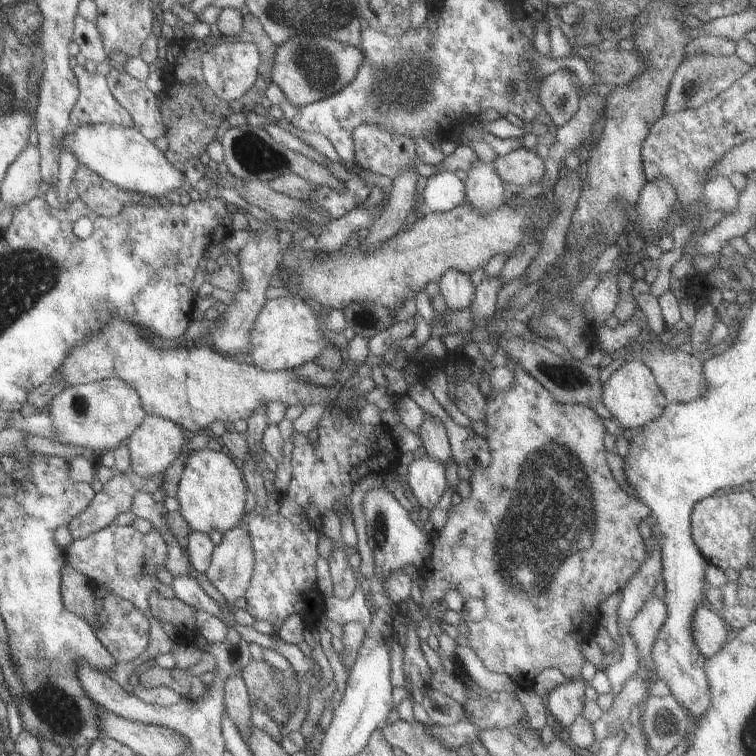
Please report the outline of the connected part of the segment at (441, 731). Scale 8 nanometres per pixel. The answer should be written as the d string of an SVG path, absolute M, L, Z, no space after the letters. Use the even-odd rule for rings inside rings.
M469 719L451 725L441 725L440 723L438 726L426 725L426 732L432 734L436 740L442 742L442 746L446 746L450 750L456 750L464 743L480 742L478 736L482 729L483 726L475 725Z

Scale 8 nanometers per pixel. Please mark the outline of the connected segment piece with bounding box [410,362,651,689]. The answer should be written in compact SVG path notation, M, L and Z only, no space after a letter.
M515 362L516 368L511 375L514 376L512 386L506 392L500 390L491 390L490 397L486 401L486 442L490 450L490 464L488 468L474 468L470 474L470 496L463 498L462 501L450 508L446 524L438 530L438 536L431 540L432 554L426 561L426 567L423 570L423 576L426 586L421 590L421 597L410 603L410 606L424 606L426 610L434 613L435 607L439 601L450 590L456 590L463 598L463 602L468 602L470 598L482 600L486 606L486 612L480 620L472 620L466 614L464 622L468 630L465 635L469 637L469 647L484 659L486 670L497 672L498 674L508 674L518 686L534 685L534 678L546 668L558 668L567 679L582 677L582 666L588 660L582 656L580 640L588 638L590 634L578 634L584 628L594 630L600 619L600 604L610 595L622 591L623 586L638 572L640 564L646 558L648 542L638 533L638 524L645 520L651 513L646 504L638 501L628 492L624 492L614 480L614 474L606 462L607 449L604 444L604 436L608 430L604 426L604 420L598 416L591 408L581 404L560 404L554 400L554 396L538 382L534 382L532 376L520 366L520 362Z

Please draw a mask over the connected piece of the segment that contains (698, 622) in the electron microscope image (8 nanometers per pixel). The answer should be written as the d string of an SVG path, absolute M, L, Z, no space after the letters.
M698 604L692 614L692 638L694 646L702 652L702 656L718 654L724 644L736 632L724 622L724 618L714 608L706 604Z

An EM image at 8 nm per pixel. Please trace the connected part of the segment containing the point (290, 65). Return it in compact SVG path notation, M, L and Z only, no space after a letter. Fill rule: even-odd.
M300 31L296 36L290 35L288 42L276 47L270 68L270 80L284 92L292 106L296 109L302 108L340 92L356 78L363 60L360 48L354 48L346 42L336 42L326 36L310 36Z

